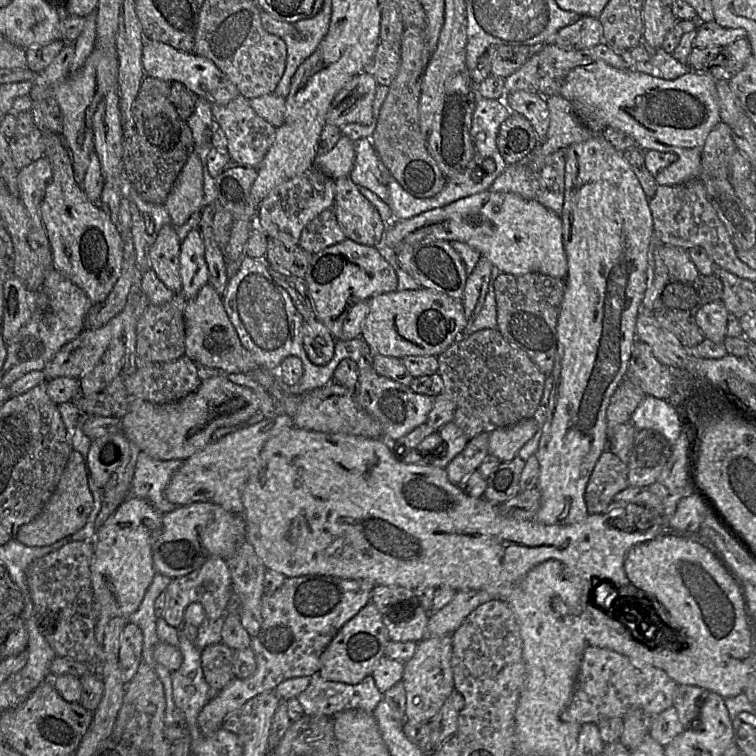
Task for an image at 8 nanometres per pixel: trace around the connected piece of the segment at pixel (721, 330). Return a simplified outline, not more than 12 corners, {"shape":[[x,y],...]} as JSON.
{"shape":[[716,301],[701,307],[695,321],[705,339],[723,343],[728,315]]}

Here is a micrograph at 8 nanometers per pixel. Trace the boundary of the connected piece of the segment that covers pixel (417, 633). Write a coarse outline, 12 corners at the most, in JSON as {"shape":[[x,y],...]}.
{"shape":[[412,602],[402,621],[383,615],[390,640],[420,642],[426,637],[430,613]]}

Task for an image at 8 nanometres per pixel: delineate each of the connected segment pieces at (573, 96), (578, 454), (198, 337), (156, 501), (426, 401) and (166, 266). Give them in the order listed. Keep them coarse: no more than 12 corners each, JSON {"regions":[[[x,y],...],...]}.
{"regions":[[[596,60],[559,96],[676,154],[659,186],[698,179],[721,121],[715,80],[664,80]],[[599,134],[566,149],[568,270],[534,520],[589,515],[653,220]],[[207,283],[184,306],[185,356],[224,374],[259,365]],[[139,451],[130,495],[162,514],[177,506],[164,490],[184,460]],[[361,371],[358,405],[396,442],[424,424],[433,398]],[[163,226],[149,248],[151,269],[181,293],[180,241]]]}

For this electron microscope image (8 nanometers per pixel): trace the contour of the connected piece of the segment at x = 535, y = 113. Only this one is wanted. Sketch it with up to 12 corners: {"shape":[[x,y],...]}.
{"shape":[[540,93],[507,95],[511,113],[533,126],[538,144],[547,139],[549,111]]}

